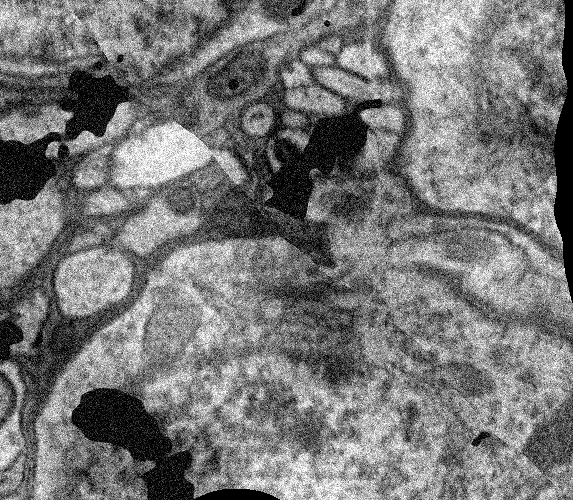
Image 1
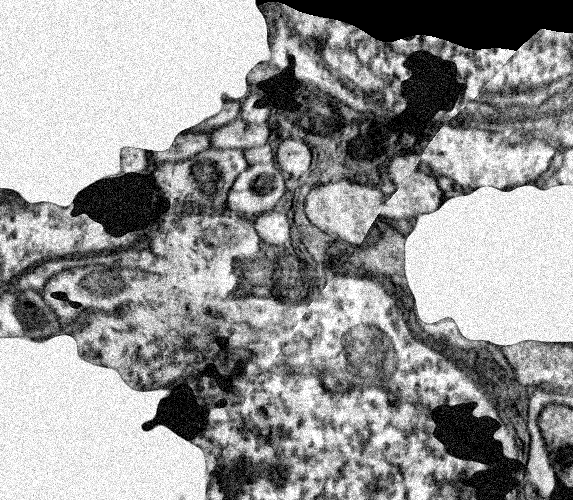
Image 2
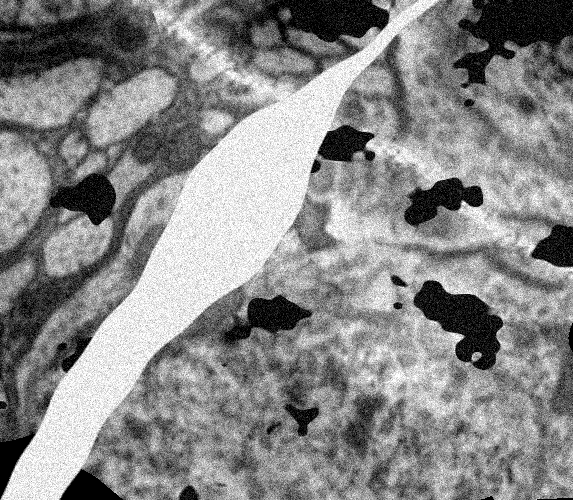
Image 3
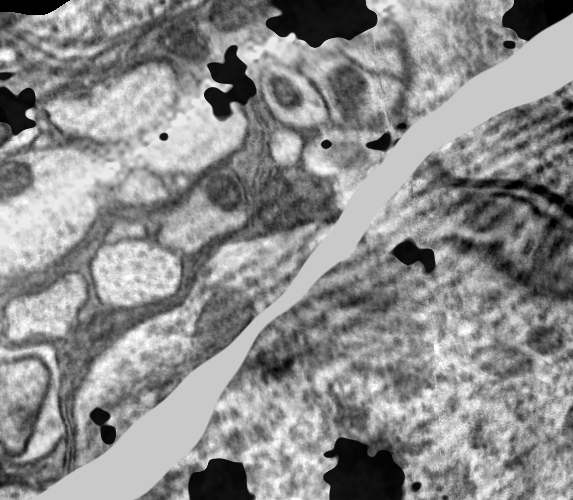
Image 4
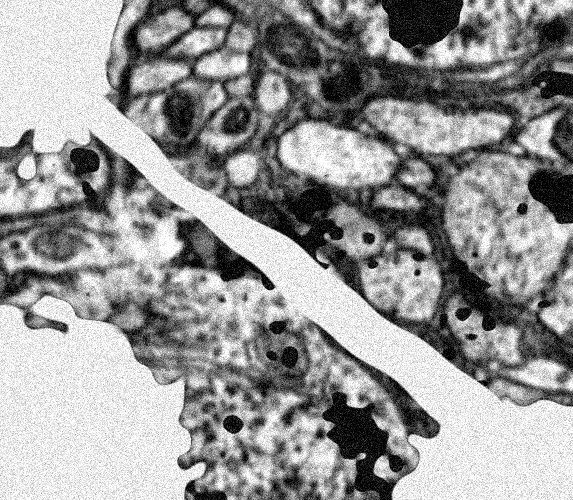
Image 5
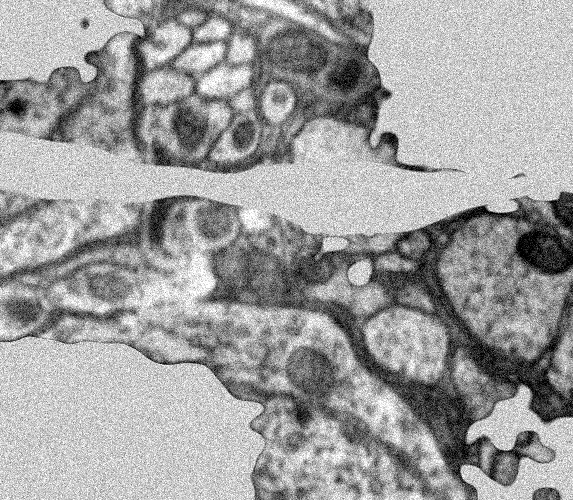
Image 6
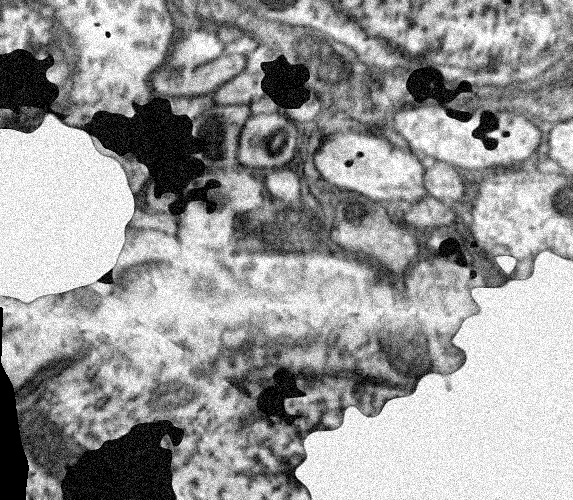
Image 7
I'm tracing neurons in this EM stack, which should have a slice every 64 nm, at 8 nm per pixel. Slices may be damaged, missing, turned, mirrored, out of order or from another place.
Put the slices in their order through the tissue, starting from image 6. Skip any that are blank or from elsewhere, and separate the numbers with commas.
6, 3, 5, 2, 4, 1, 7

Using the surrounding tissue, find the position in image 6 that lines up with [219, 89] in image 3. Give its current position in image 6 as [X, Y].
[259, 138]

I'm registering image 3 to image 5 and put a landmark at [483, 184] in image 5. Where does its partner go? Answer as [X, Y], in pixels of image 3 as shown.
[15, 166]

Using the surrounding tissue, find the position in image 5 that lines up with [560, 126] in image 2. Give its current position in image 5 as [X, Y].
[514, 100]

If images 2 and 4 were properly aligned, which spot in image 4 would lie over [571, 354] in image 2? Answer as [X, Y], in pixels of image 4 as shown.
[10, 307]

